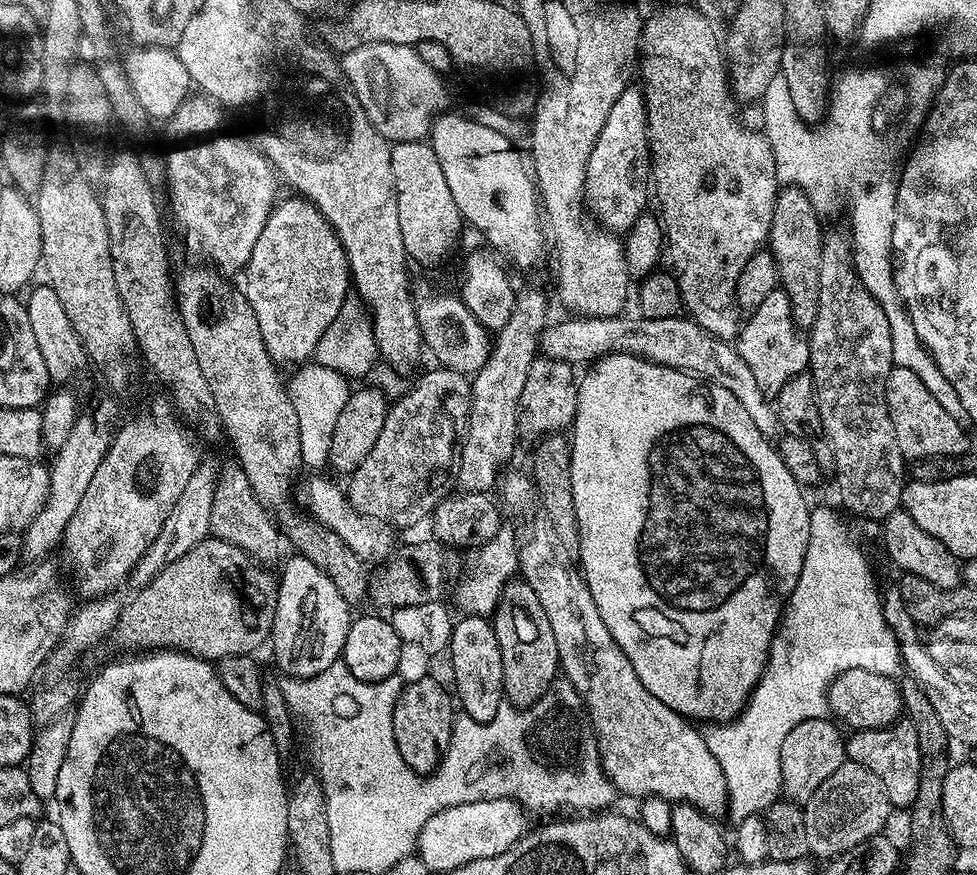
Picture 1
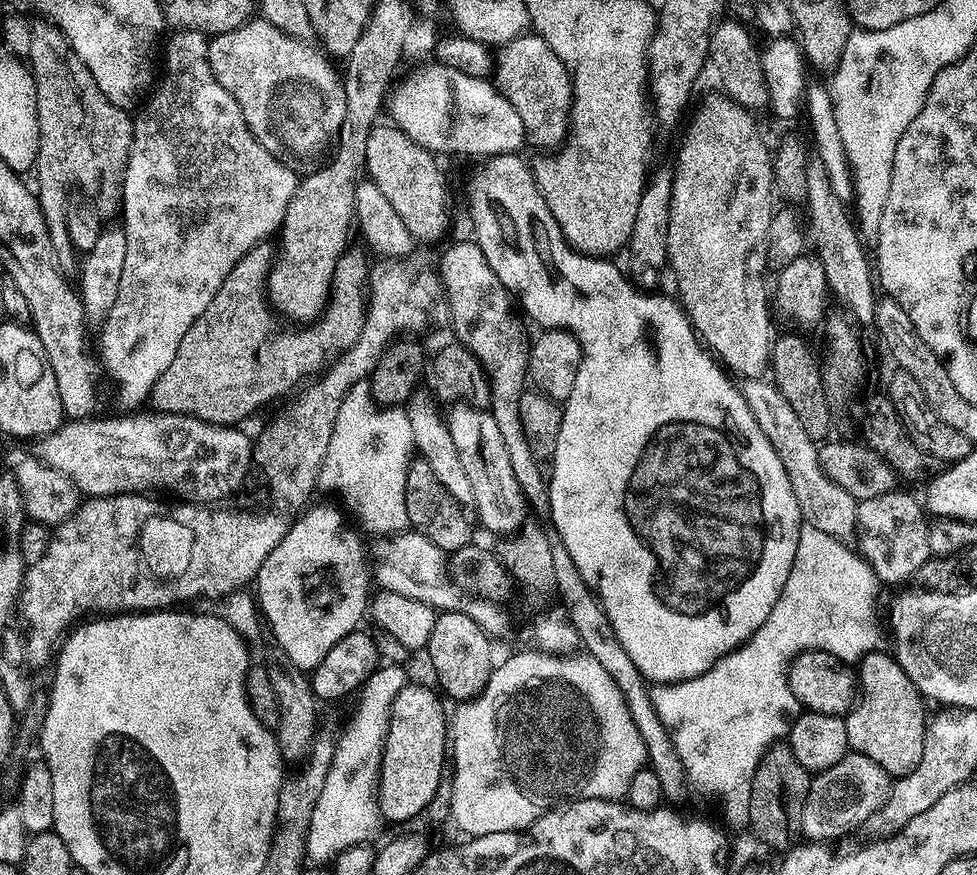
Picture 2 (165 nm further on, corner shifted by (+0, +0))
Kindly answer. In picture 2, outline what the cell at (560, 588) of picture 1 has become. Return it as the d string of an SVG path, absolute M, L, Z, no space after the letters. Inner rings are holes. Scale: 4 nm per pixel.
M456 406L452 413L447 413L448 429L454 438L454 446L460 451L462 466L470 478L474 490L474 511L480 515L480 524L488 532L515 534L525 527L524 515L530 509L518 480L510 466L510 457L502 440L501 431L488 410L476 406Z

